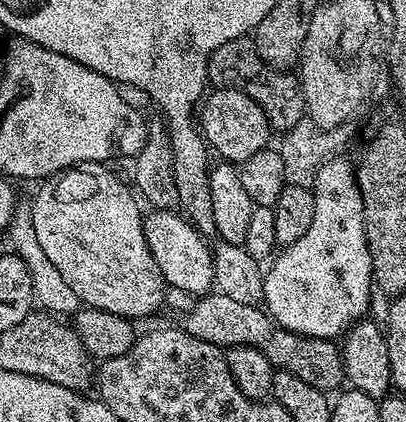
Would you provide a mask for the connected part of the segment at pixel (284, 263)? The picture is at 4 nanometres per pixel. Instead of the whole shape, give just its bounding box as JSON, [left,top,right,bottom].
[262,156,374,340]

